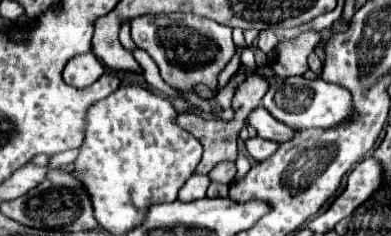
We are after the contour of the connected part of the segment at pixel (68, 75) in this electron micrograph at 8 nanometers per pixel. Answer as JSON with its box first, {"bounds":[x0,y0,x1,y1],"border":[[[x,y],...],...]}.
{"bounds":[64,53,104,87],"border":[[[94,53],[72,57],[64,67],[64,81],[72,87],[88,87],[104,75],[104,63]]]}

